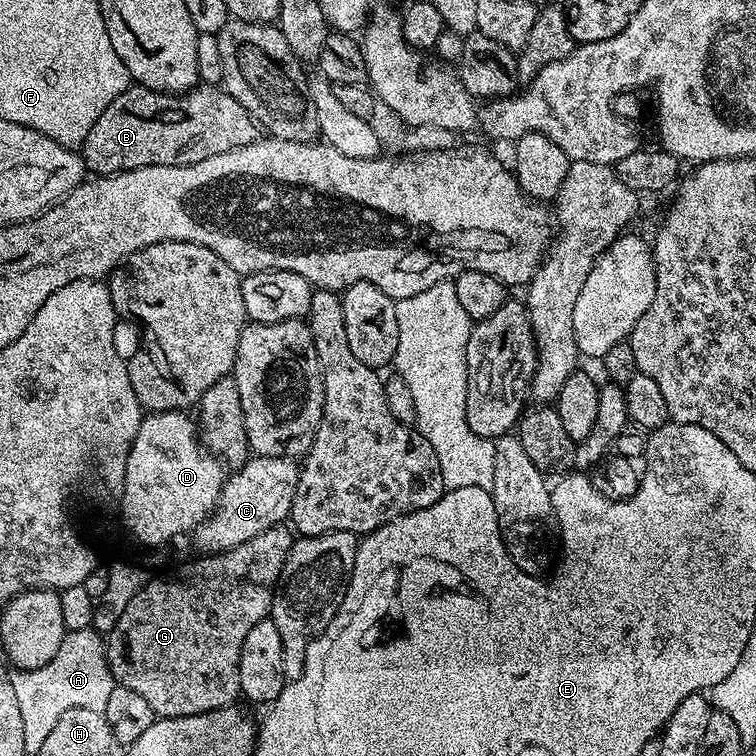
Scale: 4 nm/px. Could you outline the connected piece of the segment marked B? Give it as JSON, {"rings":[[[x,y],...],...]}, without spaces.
{"rings":[[[133,83],[125,92],[118,94],[106,110],[102,110],[98,122],[90,128],[82,145],[85,165],[93,168],[96,176],[113,176],[115,172],[138,170],[142,166],[186,166],[197,164],[206,158],[214,158],[214,154],[226,154],[230,150],[238,150],[242,146],[257,143],[258,125],[256,119],[223,87],[204,88],[197,86],[190,92],[173,94],[144,88]]]}

